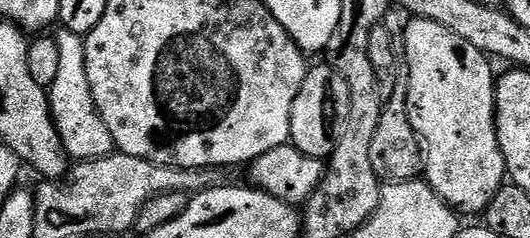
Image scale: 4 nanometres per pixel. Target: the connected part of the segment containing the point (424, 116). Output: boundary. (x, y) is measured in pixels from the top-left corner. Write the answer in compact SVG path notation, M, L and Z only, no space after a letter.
M411 17L405 23L404 37L404 70L410 73L410 83L404 86L408 96L408 120L412 120L412 128L422 143L424 181L455 211L481 215L508 178L504 152L500 152L500 140L496 136L496 73L490 67L491 59L480 48L468 44L468 40L456 36L456 32L448 32L444 24L436 24L436 20Z

